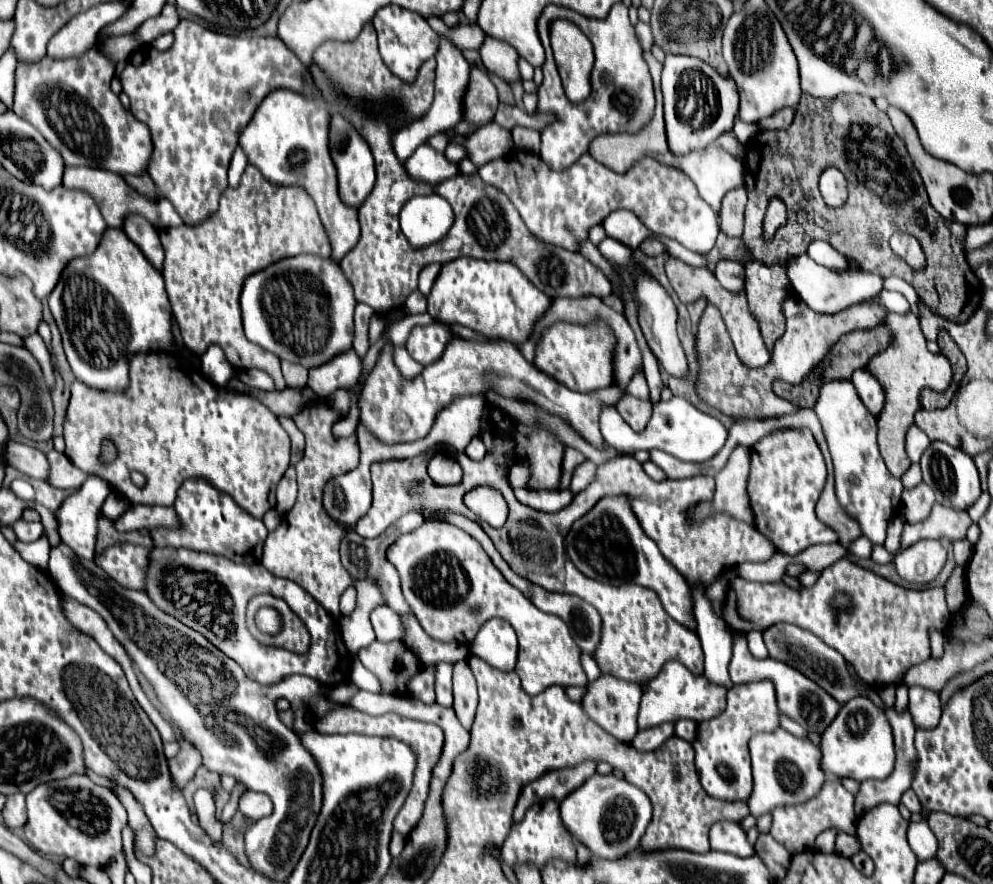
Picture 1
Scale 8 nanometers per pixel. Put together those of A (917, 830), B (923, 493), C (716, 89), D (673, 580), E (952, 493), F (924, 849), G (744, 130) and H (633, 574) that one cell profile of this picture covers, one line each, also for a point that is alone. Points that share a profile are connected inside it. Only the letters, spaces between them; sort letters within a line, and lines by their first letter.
A F
B
C
D H
E
G

